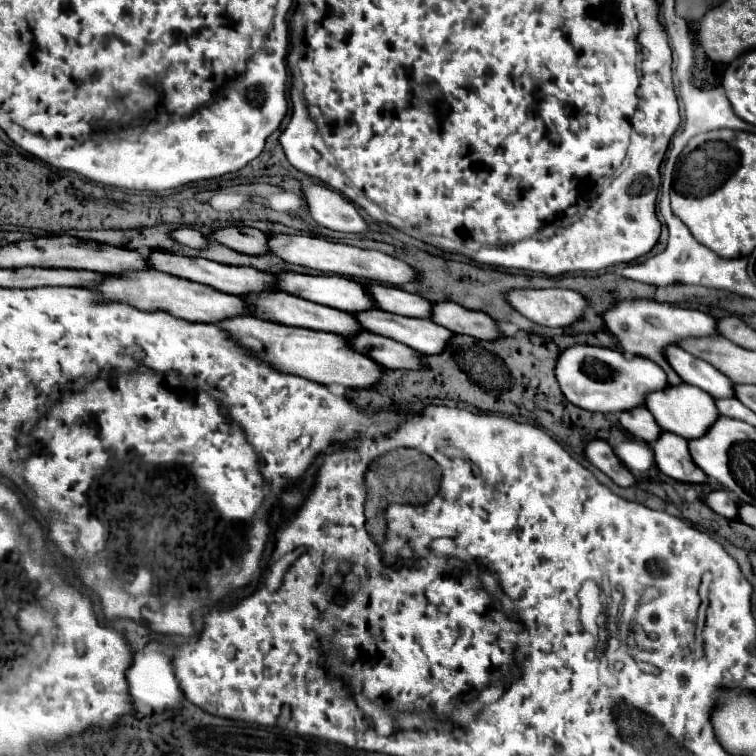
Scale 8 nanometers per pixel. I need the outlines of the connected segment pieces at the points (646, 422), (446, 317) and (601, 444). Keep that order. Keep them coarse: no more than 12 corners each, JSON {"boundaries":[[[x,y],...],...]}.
{"boundaries":[[[645,406],[619,414],[635,438],[653,444],[661,426]],[[437,302],[431,320],[479,340],[505,336],[489,314]],[[605,440],[587,444],[593,466],[619,486],[635,486],[637,478],[615,456]]]}

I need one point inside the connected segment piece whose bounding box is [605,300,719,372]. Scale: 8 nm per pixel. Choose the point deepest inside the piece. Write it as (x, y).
(645, 327)

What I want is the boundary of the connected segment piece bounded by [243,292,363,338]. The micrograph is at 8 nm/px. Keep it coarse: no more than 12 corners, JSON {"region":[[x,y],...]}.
{"region":[[247,294],[259,318],[287,326],[363,332],[355,314],[291,296]]}

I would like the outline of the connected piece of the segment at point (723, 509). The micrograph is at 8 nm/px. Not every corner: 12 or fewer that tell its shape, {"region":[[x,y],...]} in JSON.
{"region":[[725,490],[709,492],[711,510],[725,518],[739,518],[739,500]]}

